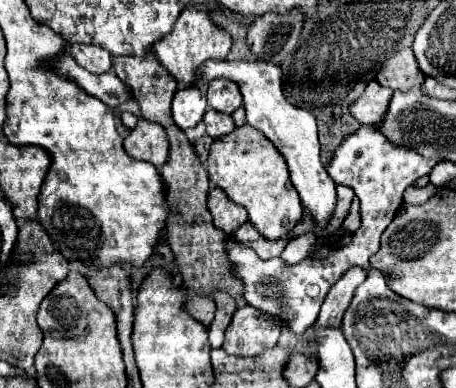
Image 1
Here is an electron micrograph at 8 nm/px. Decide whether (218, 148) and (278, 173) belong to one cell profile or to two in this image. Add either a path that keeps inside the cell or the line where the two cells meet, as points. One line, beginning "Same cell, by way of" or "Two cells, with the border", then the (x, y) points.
Same cell, by way of (265, 167)

